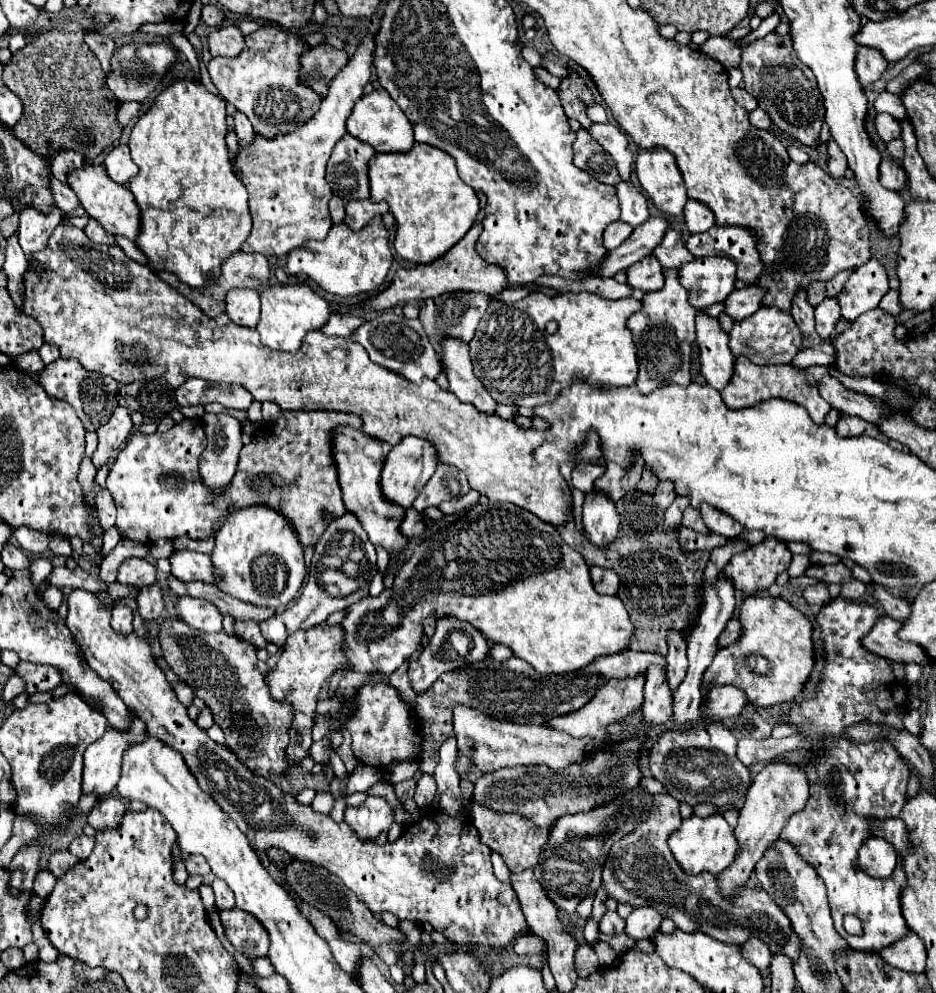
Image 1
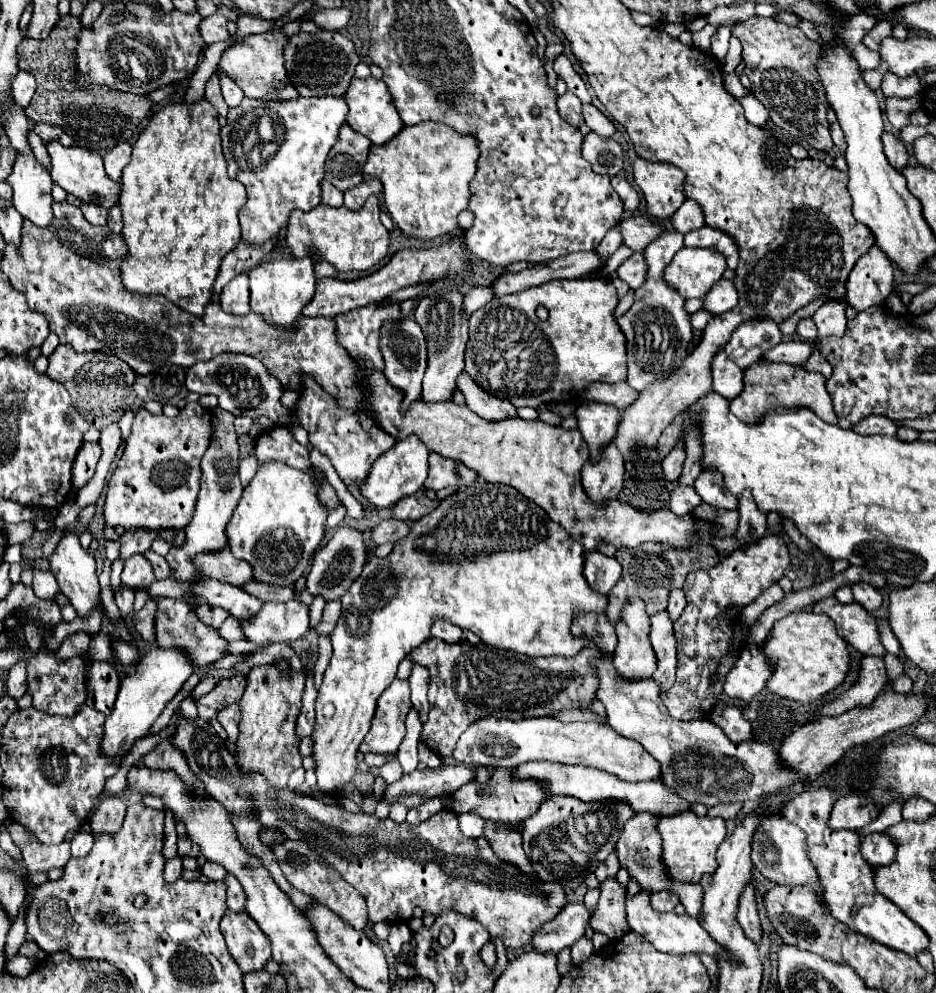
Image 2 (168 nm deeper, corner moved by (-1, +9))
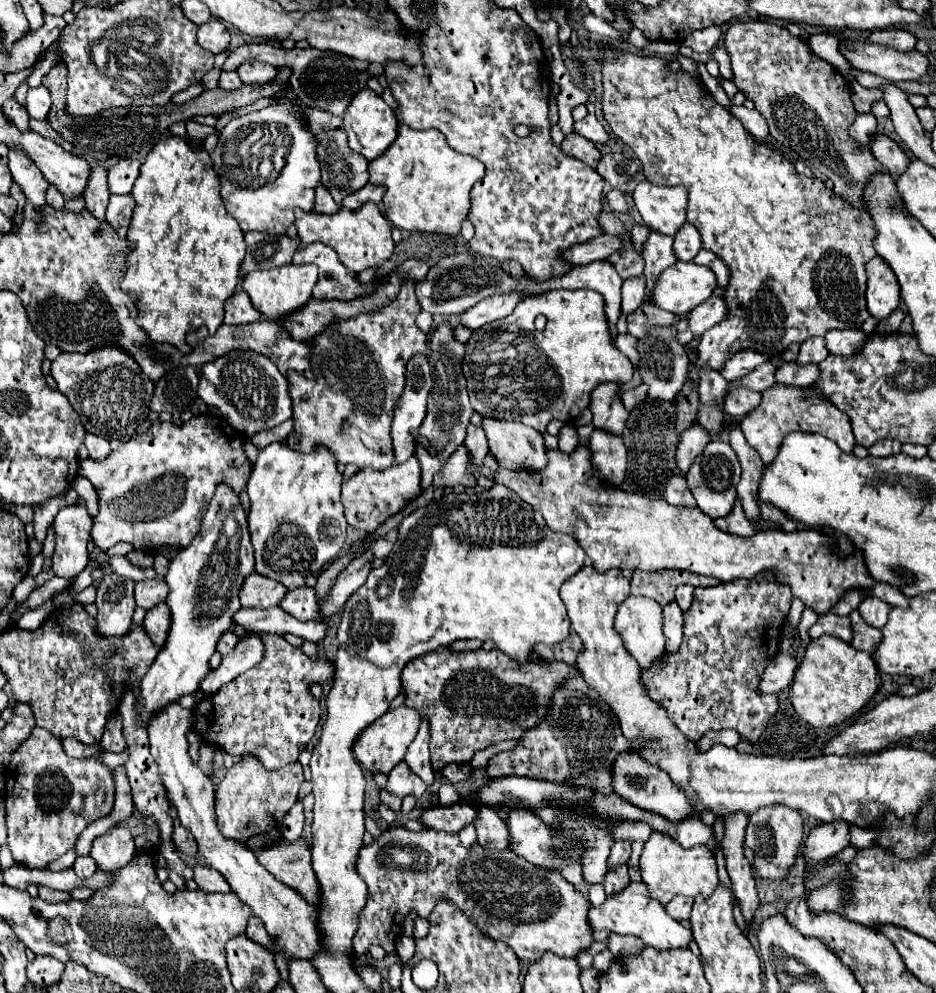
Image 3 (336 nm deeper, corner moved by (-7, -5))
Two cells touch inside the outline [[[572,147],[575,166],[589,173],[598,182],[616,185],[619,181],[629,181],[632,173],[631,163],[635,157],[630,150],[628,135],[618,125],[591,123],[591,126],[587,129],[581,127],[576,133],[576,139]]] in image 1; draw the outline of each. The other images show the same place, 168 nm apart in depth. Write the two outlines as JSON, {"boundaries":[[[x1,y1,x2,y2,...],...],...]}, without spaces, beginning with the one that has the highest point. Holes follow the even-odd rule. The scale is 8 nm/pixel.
{"boundaries":[[[591,123,586,130,607,153,611,154,622,181,629,181,632,173,631,163,635,157,630,150,628,135,618,125,610,123]],[[585,128,576,133,572,144,574,163,577,168,589,173,598,182,616,185,622,181,615,160,589,135]]]}

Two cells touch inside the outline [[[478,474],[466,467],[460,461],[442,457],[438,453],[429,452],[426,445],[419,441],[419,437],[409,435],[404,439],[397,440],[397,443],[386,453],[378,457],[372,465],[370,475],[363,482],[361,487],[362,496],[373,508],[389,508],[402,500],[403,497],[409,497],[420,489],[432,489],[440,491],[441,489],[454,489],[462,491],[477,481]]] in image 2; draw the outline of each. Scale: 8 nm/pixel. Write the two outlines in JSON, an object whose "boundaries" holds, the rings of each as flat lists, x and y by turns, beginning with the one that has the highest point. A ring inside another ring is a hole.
{"boundaries":[[[409,435,397,443,386,453,378,457,372,465,370,475,361,487,362,496,373,508,389,508,423,488,429,473,429,449,419,441,419,437]],[[429,452,429,473,424,489,432,489,435,492,441,489,462,491,473,485,477,478,478,474,460,461]]]}

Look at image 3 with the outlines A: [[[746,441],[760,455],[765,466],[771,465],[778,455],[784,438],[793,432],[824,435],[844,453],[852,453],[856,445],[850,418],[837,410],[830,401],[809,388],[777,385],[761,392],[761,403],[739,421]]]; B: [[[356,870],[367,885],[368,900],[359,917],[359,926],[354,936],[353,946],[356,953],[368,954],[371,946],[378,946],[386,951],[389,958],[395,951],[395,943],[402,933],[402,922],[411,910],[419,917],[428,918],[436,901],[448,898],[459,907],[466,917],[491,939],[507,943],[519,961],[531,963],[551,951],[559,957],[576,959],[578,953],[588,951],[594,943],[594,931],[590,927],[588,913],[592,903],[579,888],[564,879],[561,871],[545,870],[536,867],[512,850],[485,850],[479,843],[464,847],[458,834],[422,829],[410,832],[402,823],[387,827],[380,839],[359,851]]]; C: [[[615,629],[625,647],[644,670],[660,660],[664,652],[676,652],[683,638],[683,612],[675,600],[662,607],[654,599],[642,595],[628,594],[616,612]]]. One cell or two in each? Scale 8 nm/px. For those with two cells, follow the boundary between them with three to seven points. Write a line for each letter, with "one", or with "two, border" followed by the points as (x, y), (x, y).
A: one
B: one
C: two, border (663, 607), (662, 634), (665, 651)

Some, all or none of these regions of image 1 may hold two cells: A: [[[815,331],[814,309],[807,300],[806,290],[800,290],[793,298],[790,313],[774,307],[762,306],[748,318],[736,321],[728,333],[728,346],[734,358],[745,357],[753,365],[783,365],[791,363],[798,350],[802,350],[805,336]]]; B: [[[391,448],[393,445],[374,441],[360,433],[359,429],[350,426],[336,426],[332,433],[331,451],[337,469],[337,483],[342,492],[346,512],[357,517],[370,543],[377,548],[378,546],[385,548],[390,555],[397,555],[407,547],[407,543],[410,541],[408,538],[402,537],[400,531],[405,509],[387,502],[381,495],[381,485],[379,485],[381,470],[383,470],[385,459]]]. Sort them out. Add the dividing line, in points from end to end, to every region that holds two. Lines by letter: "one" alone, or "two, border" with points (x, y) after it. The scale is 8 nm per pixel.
A: two, border (790, 313), (797, 328), (804, 336)
B: one

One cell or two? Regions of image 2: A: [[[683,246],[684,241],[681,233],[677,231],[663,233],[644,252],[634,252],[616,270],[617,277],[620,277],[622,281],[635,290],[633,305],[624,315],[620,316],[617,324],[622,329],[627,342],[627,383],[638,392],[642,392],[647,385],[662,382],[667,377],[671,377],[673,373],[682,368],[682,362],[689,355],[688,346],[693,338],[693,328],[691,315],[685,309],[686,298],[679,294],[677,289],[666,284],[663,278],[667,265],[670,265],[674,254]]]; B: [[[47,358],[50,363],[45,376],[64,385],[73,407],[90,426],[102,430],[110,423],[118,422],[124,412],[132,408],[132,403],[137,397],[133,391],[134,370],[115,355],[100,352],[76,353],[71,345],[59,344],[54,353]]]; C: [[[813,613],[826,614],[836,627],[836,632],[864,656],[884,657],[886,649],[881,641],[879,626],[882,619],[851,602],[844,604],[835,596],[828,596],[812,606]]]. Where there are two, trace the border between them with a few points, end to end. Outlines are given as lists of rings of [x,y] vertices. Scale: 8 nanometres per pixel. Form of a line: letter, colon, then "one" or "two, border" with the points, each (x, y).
A: two, border (643, 252), (642, 254), (646, 261), (646, 278), (641, 285), (634, 289)
B: one
C: one

